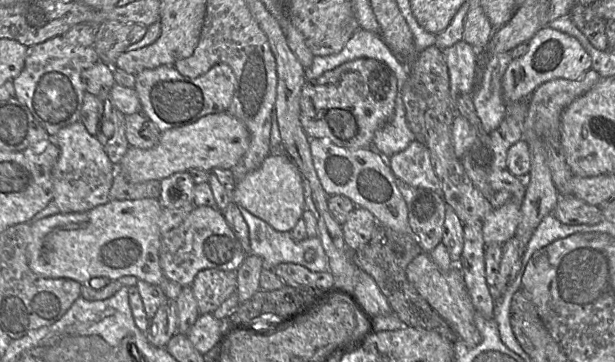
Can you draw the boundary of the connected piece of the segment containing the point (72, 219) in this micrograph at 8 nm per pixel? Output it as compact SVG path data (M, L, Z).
M144 198L137 200L112 200L96 206L83 213L58 213L31 222L28 245L26 249L27 261L30 269L37 275L60 279L67 278L85 284L95 277L106 277L118 280L123 276L134 276L152 285L160 287L168 299L176 300L182 286L167 279L160 267L161 234L158 218L162 210L158 199Z

